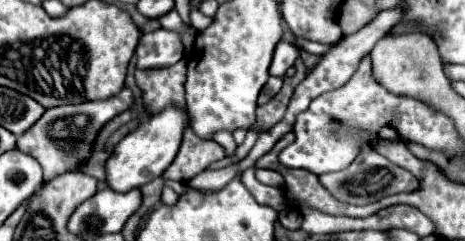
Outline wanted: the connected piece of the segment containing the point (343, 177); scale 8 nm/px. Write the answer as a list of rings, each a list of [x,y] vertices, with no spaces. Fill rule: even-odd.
[[[364,147],[364,151],[358,157],[360,159],[356,159],[344,171],[326,173],[326,175],[318,177],[320,183],[328,189],[328,193],[334,199],[338,199],[342,203],[348,203],[348,205],[368,205],[368,203],[380,201],[382,197],[394,195],[394,193],[406,193],[406,191],[418,189],[418,179],[410,171],[390,163],[386,157],[376,153],[372,147]]]

